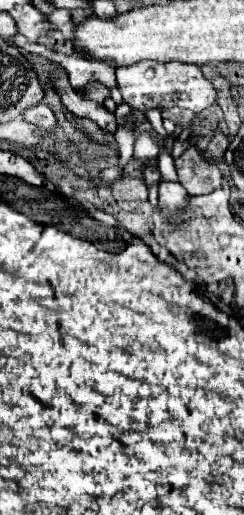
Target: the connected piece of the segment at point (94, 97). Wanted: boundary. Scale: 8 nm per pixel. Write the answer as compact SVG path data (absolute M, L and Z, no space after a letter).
M90 81L90 83L86 83L86 85L82 87L80 97L82 97L82 99L96 101L96 103L104 103L104 101L110 97L110 93L112 93L112 89L106 87L104 83L100 83L100 81Z

